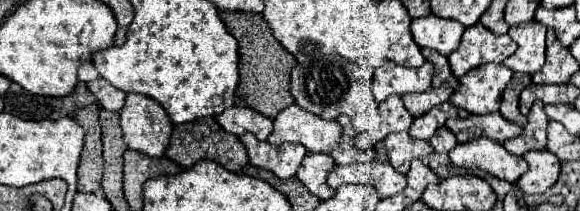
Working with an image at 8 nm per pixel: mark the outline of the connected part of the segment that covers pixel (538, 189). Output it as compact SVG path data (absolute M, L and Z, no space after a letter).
M528 151L524 155L528 171L518 179L518 187L526 195L544 195L560 175L560 161L550 151Z

